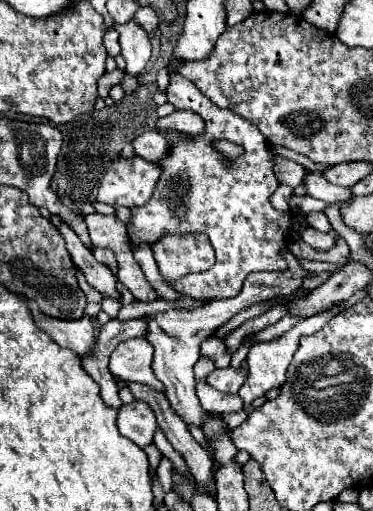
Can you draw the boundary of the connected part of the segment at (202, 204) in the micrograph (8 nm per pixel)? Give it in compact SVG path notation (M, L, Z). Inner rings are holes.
M176 70L170 72L170 84L166 90L168 102L176 110L190 110L204 120L204 132L192 138L180 138L172 142L168 158L156 162L162 170L160 182L152 198L144 206L132 208L128 222L130 248L140 244L154 244L164 234L196 234L202 232L212 242L216 252L214 268L200 274L186 274L172 280L170 286L186 296L198 300L222 300L234 298L250 272L284 272L288 264L282 250L288 248L292 236L292 214L278 212L270 204L270 196L280 186L272 170L272 150L254 124L248 124L238 114L212 104L196 86L182 78ZM216 140L228 140L244 148L238 158L228 158L212 144Z

